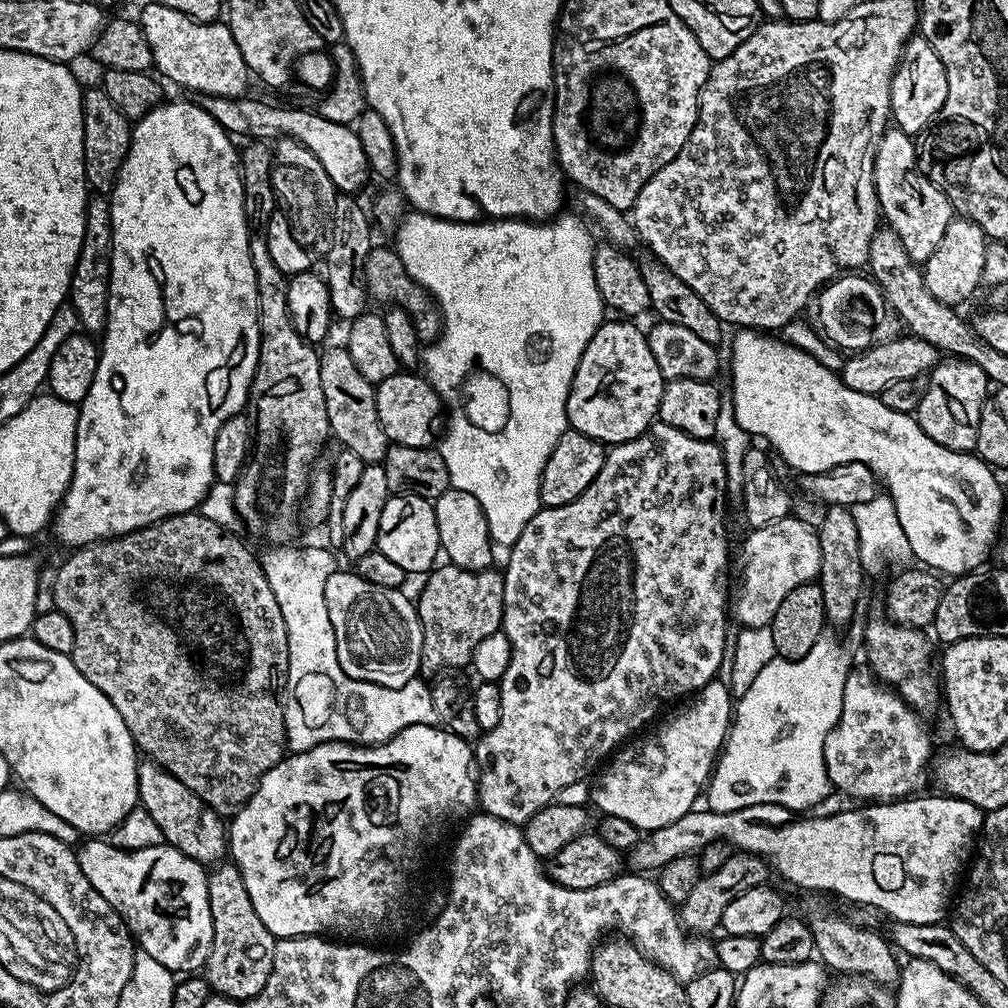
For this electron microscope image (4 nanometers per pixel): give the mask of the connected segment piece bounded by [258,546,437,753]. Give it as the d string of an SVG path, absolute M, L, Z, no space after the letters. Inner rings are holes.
M268 546L259 553L258 559L264 566L264 573L270 582L270 590L274 590L274 598L278 598L278 610L282 610L282 618L286 618L286 634L288 635L288 678L282 689L284 706L284 725L286 726L286 745L289 753L305 752L319 744L359 744L371 746L385 744L402 730L419 724L436 724L434 700L431 698L431 687L423 679L417 678L406 682L406 686L387 688L370 682L362 682L350 678L342 670L336 653L334 626L330 622L330 614L326 610L326 594L324 587L328 579L338 570L336 556L331 547L296 548L297 546Z

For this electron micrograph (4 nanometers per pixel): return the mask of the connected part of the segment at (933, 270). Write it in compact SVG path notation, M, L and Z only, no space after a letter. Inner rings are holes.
M954 218L950 226L946 226L946 234L942 234L942 242L938 242L938 250L923 261L922 269L926 288L938 301L951 306L960 306L981 287L983 267L986 265L990 241L984 231L973 222L963 218Z

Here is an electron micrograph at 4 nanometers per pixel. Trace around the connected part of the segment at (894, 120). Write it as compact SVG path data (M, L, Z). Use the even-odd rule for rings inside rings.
M916 34L904 47L900 55L900 64L892 76L890 86L890 106L892 107L891 123L900 128L906 135L919 137L934 122L934 118L942 110L946 102L946 66L942 66L942 58L934 54L934 46L926 42L923 36Z

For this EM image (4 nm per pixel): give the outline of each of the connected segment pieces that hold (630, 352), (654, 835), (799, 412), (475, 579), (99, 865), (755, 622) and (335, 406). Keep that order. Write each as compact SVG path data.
M624 318L612 319L601 324L594 338L590 338L578 362L578 370L574 374L574 382L570 386L566 402L569 429L586 434L586 438L594 438L605 446L615 446L633 440L648 429L649 424L657 419L666 383L662 370L658 370L658 362L654 362L654 354L650 354L645 329L635 328L632 325L635 323Z
M918 794L907 797L903 800L874 802L865 806L860 806L858 810L846 810L834 816L812 816L809 820L792 820L794 816L793 809L783 808L777 804L755 804L754 806L746 806L742 810L734 810L733 812L713 812L711 810L693 810L687 812L682 818L678 818L678 822L670 822L670 826L662 826L658 830L647 833L641 839L640 843L631 849L632 864L637 873L652 874L659 870L662 866L666 866L666 862L670 862L679 856L696 856L706 846L717 842L723 842L733 849L741 852L749 852L755 856L762 857L769 869L773 873L776 872L784 880L789 880L792 884L797 884L800 888L813 888L816 892L834 892L836 895L850 900L855 905L872 905L878 908L883 915L888 918L894 918L893 921L901 924L928 925L941 923L948 914L948 905L946 906L957 882L958 878L965 871L964 864L970 854L970 850L974 848L975 842L983 829L985 813L980 808L974 806L973 803L966 802L965 799L956 799L953 796L945 796L943 794L935 794L936 796L924 796Z
M740 330L735 334L737 336L732 340L732 395L730 395L730 401L738 426L747 432L749 437L761 436L762 439L768 440L769 446L790 467L797 468L800 474L830 472L836 464L849 464L850 462L862 462L862 466L870 466L870 470L882 485L883 491L894 502L894 510L898 510L898 522L902 522L902 534L906 534L906 542L910 542L913 557L929 570L935 570L948 578L955 578L964 575L965 572L977 571L983 565L980 563L991 552L993 555L998 544L998 537L1002 532L1000 519L1004 516L1004 492L1000 489L999 482L996 481L997 473L989 468L979 456L972 452L950 450L946 446L934 442L934 438L930 438L930 434L926 434L922 430L922 426L917 422L915 415L890 410L890 406L882 406L879 395L850 390L850 386L846 386L844 379L837 375L835 371L820 364L819 360L812 357L811 354L796 348L793 344L788 344L784 339L777 338L772 334L765 334L760 330Z
M444 562L423 577L420 597L417 595L414 600L422 626L421 677L432 678L449 670L460 670L456 668L467 669L478 642L501 631L504 622L504 577L499 571L492 571L471 572L457 564Z
M88 838L83 842L78 855L86 882L120 913L139 951L150 954L150 958L162 962L174 974L195 973L207 961L212 945L205 865L167 843L129 850L117 848L104 838Z
M789 514L786 518L767 524L761 528L751 529L744 540L744 569L740 572L740 589L734 592L734 620L736 612L737 625L746 628L766 628L771 625L782 598L803 584L811 584L820 575L820 547L816 529L805 524L798 517Z
M325 347L320 352L320 373L322 374L322 398L326 398L328 431L352 456L360 459L361 465L379 464L388 453L390 441L378 422L378 402L376 389L354 366L347 347Z

